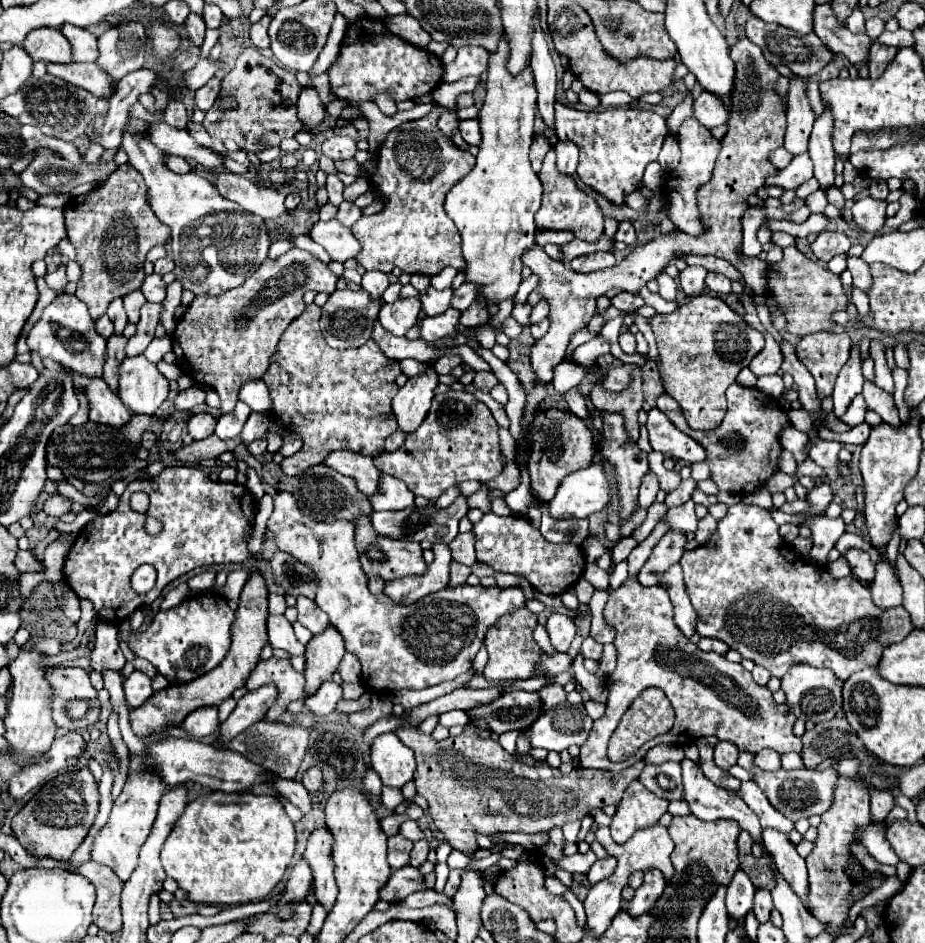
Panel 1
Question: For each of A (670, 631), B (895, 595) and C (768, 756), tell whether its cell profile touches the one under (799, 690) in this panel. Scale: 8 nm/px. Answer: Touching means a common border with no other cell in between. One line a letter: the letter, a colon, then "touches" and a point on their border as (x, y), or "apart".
A: touches (791, 710)
B: apart
C: apart

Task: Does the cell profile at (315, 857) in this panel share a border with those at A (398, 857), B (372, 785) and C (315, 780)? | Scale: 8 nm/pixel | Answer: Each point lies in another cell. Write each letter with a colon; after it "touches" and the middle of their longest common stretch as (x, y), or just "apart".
A: apart
B: apart
C: apart

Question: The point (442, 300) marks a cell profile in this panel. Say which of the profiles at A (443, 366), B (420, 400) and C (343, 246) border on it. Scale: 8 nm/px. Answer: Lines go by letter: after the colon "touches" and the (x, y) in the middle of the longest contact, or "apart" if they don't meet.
A: apart
B: apart
C: apart

